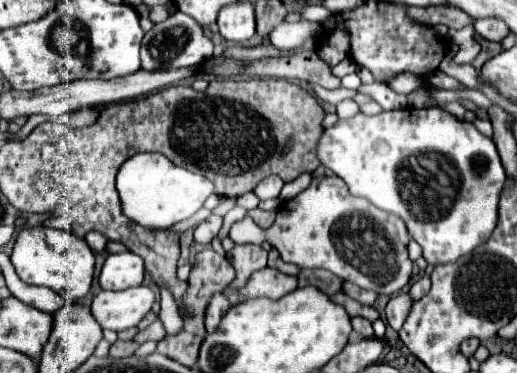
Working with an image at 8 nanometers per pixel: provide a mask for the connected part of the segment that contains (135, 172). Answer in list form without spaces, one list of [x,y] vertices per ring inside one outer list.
[[[137,153],[121,165],[117,173],[117,191],[123,213],[131,221],[143,227],[169,229],[203,209],[207,197],[213,195],[213,183],[204,175],[195,175],[173,165],[161,153]]]

